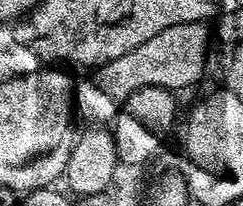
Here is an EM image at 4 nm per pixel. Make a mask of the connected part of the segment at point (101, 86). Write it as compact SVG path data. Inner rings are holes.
M195 22L193 24L175 24L171 28L163 28L159 36L151 36L151 40L146 40L139 44L139 48L134 48L132 52L127 52L119 56L119 60L111 60L106 66L98 66L92 71L90 78L85 78L77 86L77 97L75 100L75 110L89 121L89 124L109 124L116 119L121 111L121 105L133 92L139 92L139 88L144 86L158 86L167 88L174 92L182 92L188 86L193 86L205 74L205 61L209 58L209 38L211 42L211 30L206 23Z

